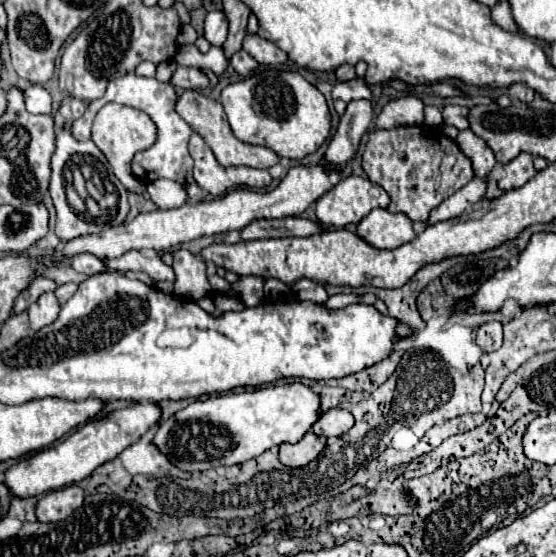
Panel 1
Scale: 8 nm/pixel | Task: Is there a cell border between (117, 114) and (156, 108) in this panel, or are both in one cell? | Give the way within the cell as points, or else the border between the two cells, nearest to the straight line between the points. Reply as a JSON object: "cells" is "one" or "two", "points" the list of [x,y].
{"cells":"two","points":[[91,140],[92,127],[98,111],[106,103],[121,103],[144,111],[156,124],[156,143],[145,150]]}

